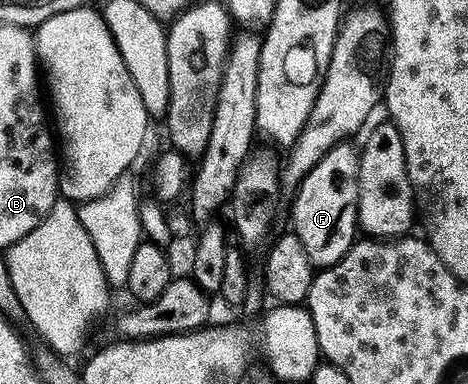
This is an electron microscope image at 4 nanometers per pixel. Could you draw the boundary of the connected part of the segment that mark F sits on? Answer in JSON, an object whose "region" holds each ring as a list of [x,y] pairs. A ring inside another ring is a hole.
{"region":[[[343,141],[332,149],[328,149],[328,153],[322,160],[302,179],[296,191],[298,197],[294,201],[294,212],[290,215],[291,221],[294,222],[292,233],[304,245],[304,251],[308,253],[310,262],[318,269],[331,267],[341,261],[360,235],[358,225],[358,198],[360,197],[358,158],[360,151],[352,144],[353,142]]]}

